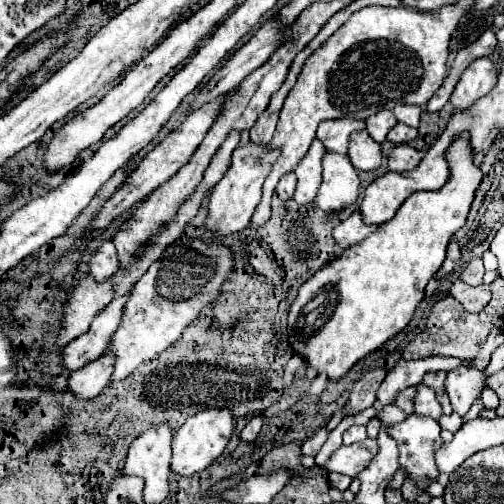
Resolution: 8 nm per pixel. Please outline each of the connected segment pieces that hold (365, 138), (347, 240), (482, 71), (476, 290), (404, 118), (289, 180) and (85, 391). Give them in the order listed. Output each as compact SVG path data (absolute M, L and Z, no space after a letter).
M359 130L349 138L349 150L347 156L351 164L357 170L375 170L381 164L381 144L373 142L373 138L367 134L367 130Z
M353 212L347 220L343 220L335 230L333 230L333 238L337 242L337 246L341 248L347 248L347 246L353 246L361 240L365 240L371 232L375 232L377 226L367 226L363 220L361 220L361 214L359 212Z
M487 56L477 58L461 74L461 80L455 86L455 92L449 100L449 104L453 108L467 110L479 98L487 96L495 84L497 84L497 68L493 66L493 62Z
M455 280L455 282L451 284L449 294L451 294L455 300L459 300L467 312L473 312L473 314L481 312L481 310L487 306L487 302L491 300L491 290L489 290L487 284L469 286L469 284L461 282L461 280Z
M397 104L395 106L395 118L407 126L417 128L419 126L419 116L421 116L421 106L409 106L409 104Z
M289 172L289 174L285 174L281 180L279 180L279 184L277 184L277 196L281 198L281 200L289 200L291 196L293 196L293 192L295 192L295 184L297 184L297 178L295 178L295 174L293 172Z
M101 356L95 362L89 362L81 370L69 376L69 392L77 400L91 400L95 398L107 384L113 372L113 356Z

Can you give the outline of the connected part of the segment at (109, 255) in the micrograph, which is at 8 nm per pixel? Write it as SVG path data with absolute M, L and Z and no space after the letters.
M103 242L89 258L89 274L97 280L103 282L109 276L113 276L119 268L119 260L117 260L117 250L111 242Z

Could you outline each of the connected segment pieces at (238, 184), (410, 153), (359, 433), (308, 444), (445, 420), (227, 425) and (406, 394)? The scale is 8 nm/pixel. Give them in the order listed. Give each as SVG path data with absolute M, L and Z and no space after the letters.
M253 142L235 148L231 168L227 174L219 180L219 184L213 188L213 194L209 196L209 214L205 218L205 228L211 232L209 238L217 240L233 232L241 232L247 228L259 200L261 200L261 186L265 180L265 174L271 170L271 162L275 162L277 152L269 152L267 146L255 146Z
M399 144L389 152L389 170L393 172L403 172L403 170L413 170L419 162L421 162L421 154L407 146L407 144Z
M351 426L345 434L343 434L343 444L355 444L355 442L361 442L367 438L367 432L365 432L365 426Z
M321 430L315 438L305 440L305 442L301 444L301 452L303 452L303 454L307 454L307 456L315 456L315 454L321 450L321 446L323 446L325 438L327 438L327 432L325 432L325 430Z
M453 412L451 416L445 416L445 414L441 414L441 418L439 418L439 426L441 428L445 428L445 430L449 430L449 432L457 432L461 426L463 426L463 420Z
M207 408L187 418L187 422L175 432L171 442L173 448L171 472L179 476L193 476L205 470L211 462L215 462L223 454L227 442L231 440L231 434L233 434L233 418L227 408Z
M405 388L397 394L395 398L395 406L399 406L405 414L411 414L413 412L413 396L415 396L415 388Z

